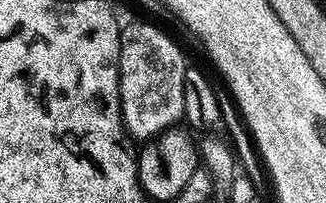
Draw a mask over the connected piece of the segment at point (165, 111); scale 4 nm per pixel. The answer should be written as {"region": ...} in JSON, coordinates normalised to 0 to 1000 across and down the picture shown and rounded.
{"region":[[[405,108],[368,148],[362,310],[374,601],[402,685],[454,700],[497,645],[543,616],[564,576],[564,384],[577,300],[549,227],[488,123]]]}

